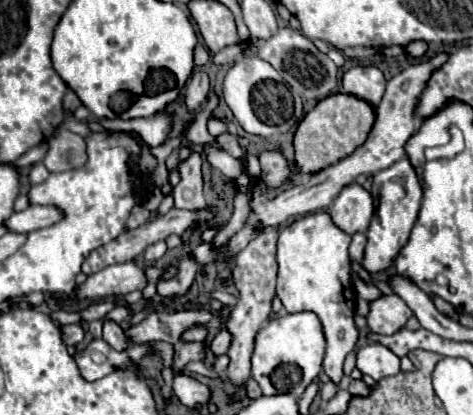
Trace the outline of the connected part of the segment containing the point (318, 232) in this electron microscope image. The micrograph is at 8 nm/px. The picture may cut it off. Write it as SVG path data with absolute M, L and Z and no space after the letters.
M313 212L297 218L293 224L281 230L277 242L277 296L287 312L311 310L319 316L327 338L327 352L323 360L323 372L339 384L343 378L343 360L355 350L359 330L353 322L355 316L355 290L349 278L351 260L347 254L351 236L339 230L327 212Z

